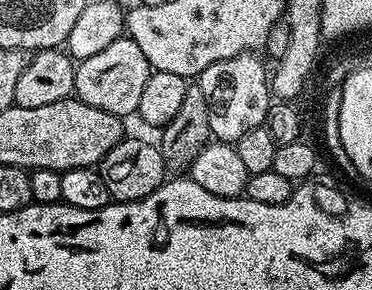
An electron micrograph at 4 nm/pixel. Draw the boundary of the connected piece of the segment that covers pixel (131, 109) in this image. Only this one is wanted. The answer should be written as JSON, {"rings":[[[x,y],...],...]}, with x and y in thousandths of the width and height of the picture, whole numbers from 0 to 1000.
{"rings":[[[325,124],[255,193],[212,203],[199,324],[231,359],[242,359],[242,372],[274,372],[274,386],[296,386],[333,414],[341,410],[341,393],[363,397],[374,383],[392,276],[411,248],[382,166],[371,166],[355,131]]]}

